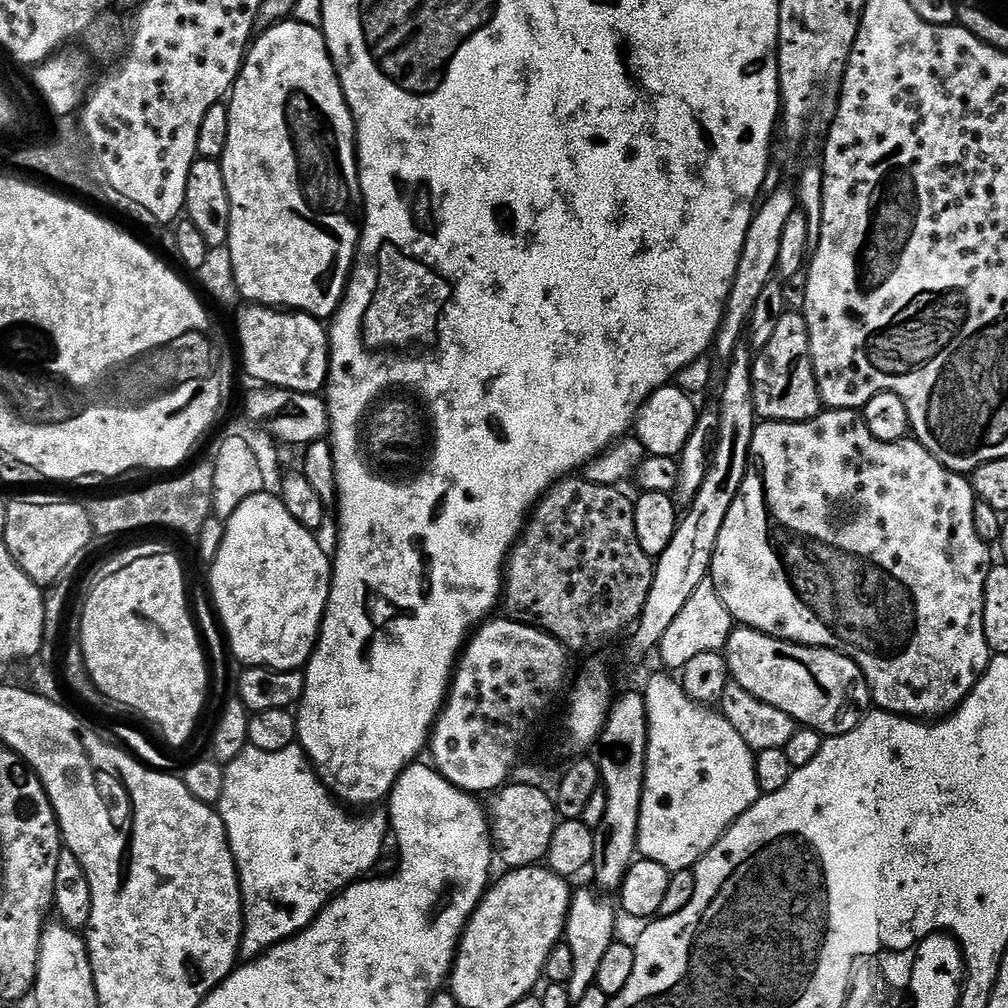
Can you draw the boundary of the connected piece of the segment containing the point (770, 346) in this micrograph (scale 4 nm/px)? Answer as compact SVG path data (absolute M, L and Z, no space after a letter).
M789 310L778 318L778 327L766 346L755 353L752 361L752 397L761 421L797 424L813 420L822 411L818 382L812 365L810 330L803 311Z

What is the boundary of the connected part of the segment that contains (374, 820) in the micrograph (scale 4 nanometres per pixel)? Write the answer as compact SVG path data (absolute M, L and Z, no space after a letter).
M299 743L286 746L286 750L277 752L258 750L251 746L245 748L242 754L238 754L238 758L234 758L234 762L230 762L224 768L224 781L222 782L218 811L226 826L226 834L236 859L236 869L240 875L240 893L244 899L244 937L240 939L240 956L244 958L255 958L260 953L267 952L273 944L280 944L281 941L289 940L291 936L296 936L304 931L315 920L316 915L328 905L328 901L333 896L343 892L348 885L357 883L361 878L367 877L371 873L368 871L379 862L380 855L384 852L384 839L389 839L390 836L390 821L387 811L372 810L369 811L372 812L369 816L351 816L348 813L351 811L332 795L328 785L320 779L311 760L308 759Z

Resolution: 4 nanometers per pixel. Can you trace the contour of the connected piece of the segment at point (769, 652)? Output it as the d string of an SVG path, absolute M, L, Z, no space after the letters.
M736 626L729 636L726 659L731 683L742 686L746 694L754 694L754 698L785 712L797 725L813 728L825 738L854 730L872 704L872 693L859 666L829 648L793 644L791 640Z

